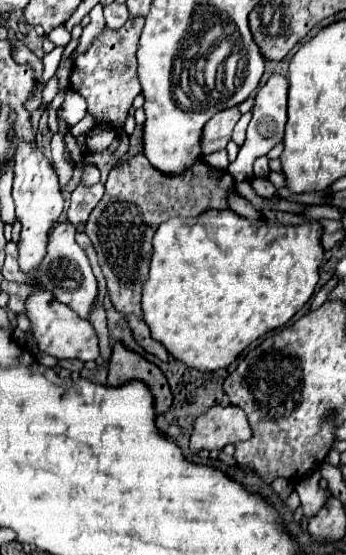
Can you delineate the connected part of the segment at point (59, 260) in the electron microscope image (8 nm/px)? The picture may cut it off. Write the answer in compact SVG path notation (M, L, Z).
M58 222L56 228L52 228L50 234L50 244L48 244L48 254L36 274L36 282L50 290L54 298L60 302L68 304L80 318L90 318L96 296L98 296L98 280L92 272L92 266L88 262L86 252L78 246L76 242L76 228L70 222Z

